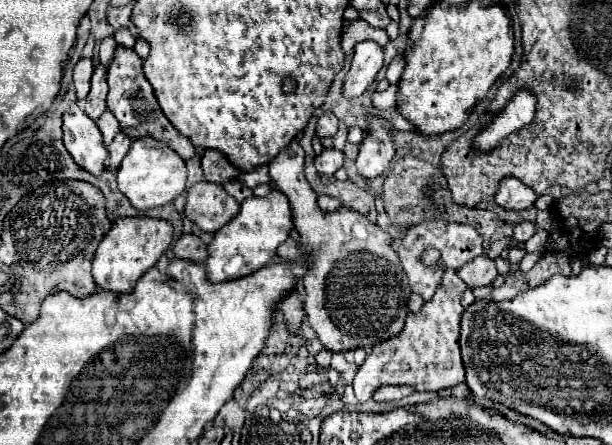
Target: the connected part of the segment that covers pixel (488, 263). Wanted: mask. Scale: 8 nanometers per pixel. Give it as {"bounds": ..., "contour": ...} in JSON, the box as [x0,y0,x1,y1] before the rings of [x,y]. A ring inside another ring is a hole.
{"bounds":[456,254,498,288],"contour":[[[482,254],[466,262],[462,268],[458,268],[456,274],[468,284],[468,288],[478,288],[478,286],[492,284],[492,280],[498,276],[498,270],[496,270],[496,264]]]}

